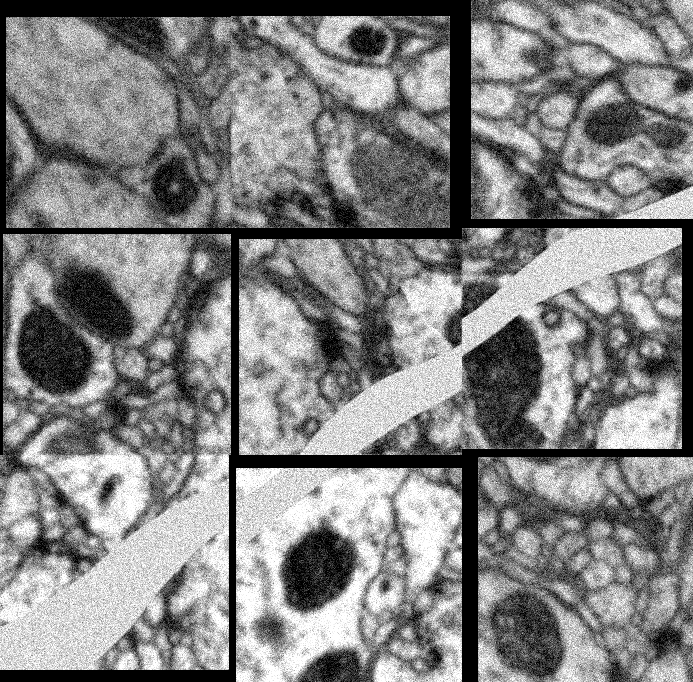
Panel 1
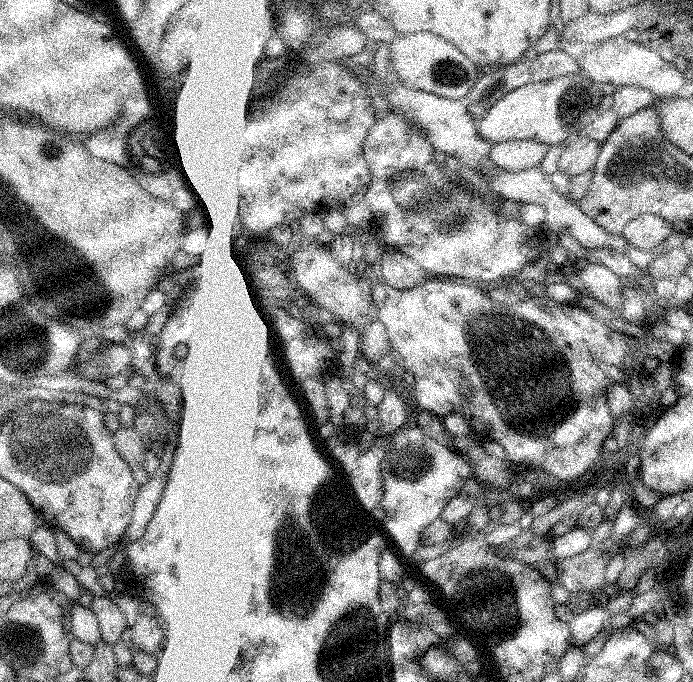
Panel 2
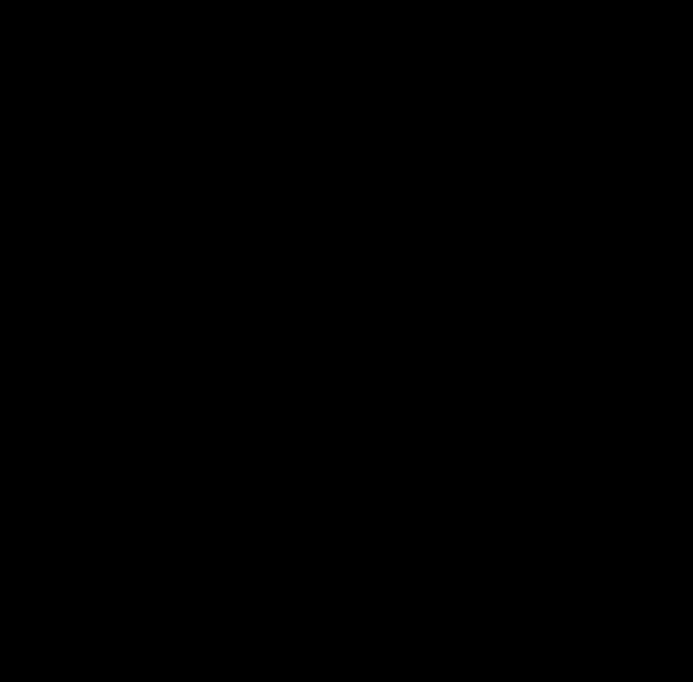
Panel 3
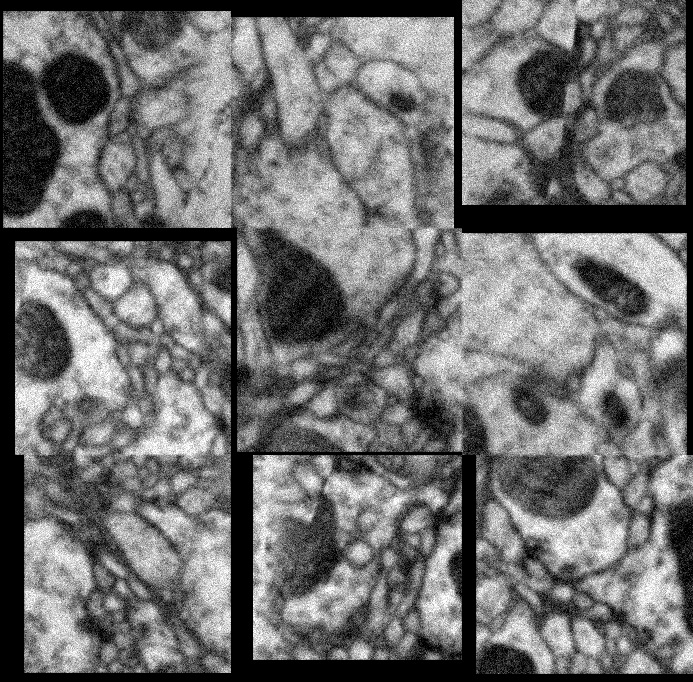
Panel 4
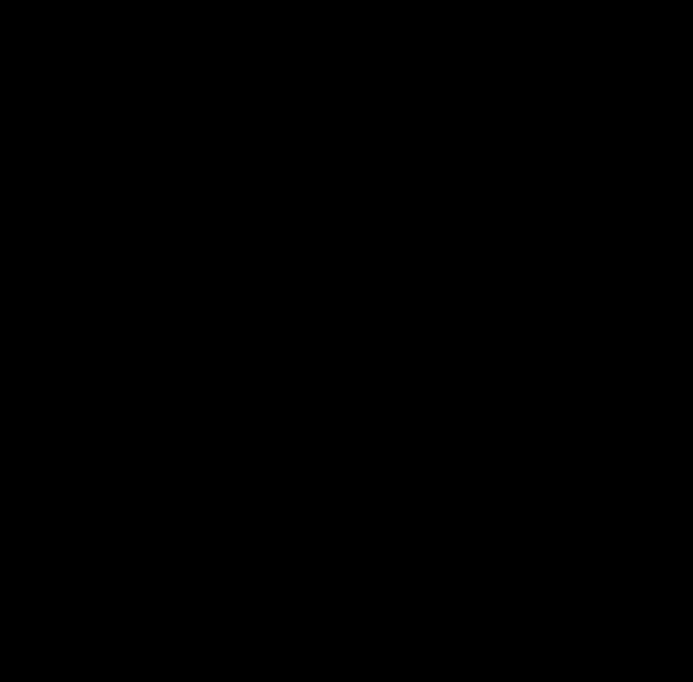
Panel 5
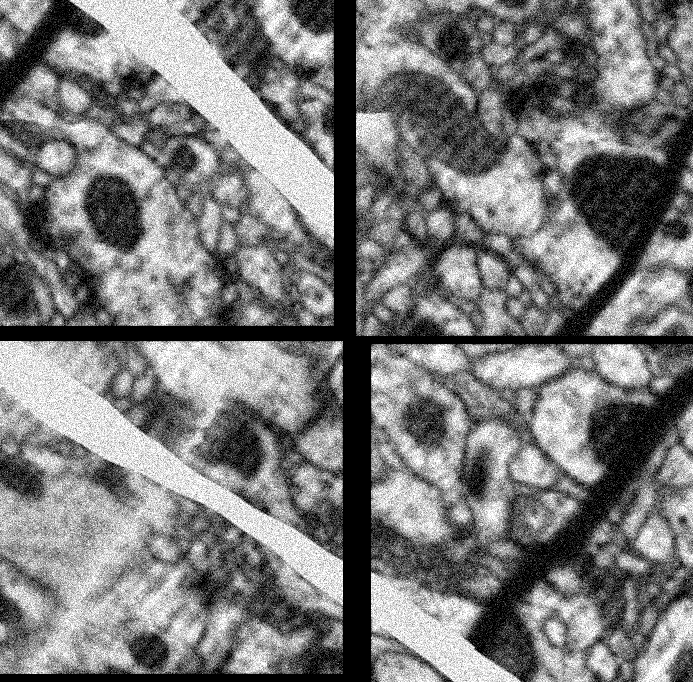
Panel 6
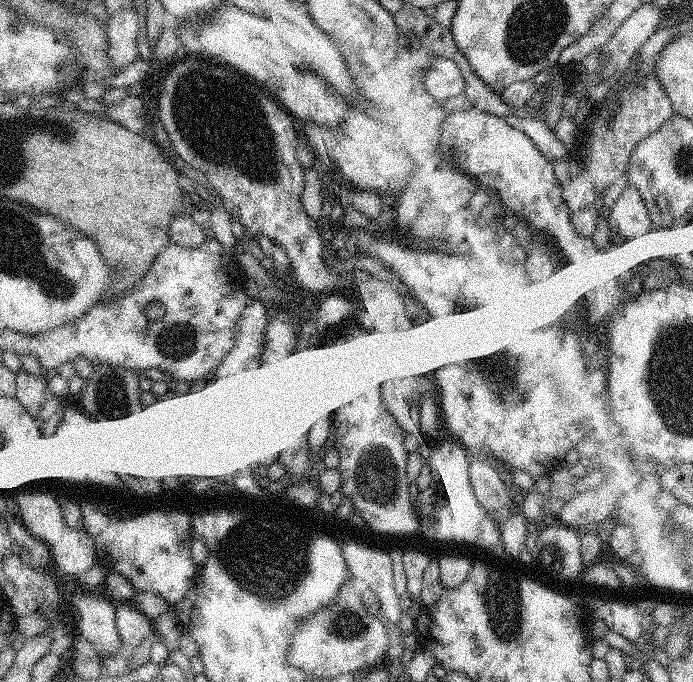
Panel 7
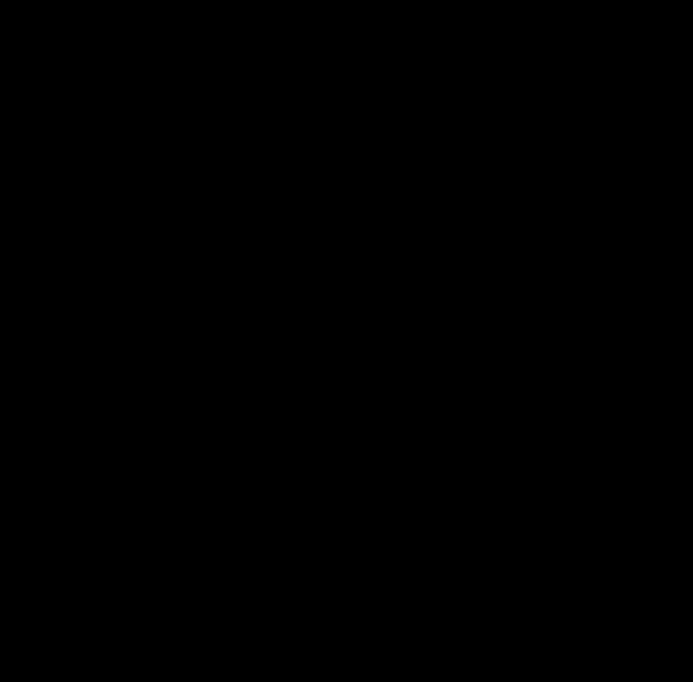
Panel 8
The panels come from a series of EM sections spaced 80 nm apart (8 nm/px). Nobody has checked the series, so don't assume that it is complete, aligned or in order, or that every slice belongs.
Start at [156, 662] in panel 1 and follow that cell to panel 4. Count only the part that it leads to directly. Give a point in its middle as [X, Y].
[591, 641]

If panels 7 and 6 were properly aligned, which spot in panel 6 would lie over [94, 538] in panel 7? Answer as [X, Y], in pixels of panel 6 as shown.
[449, 185]

